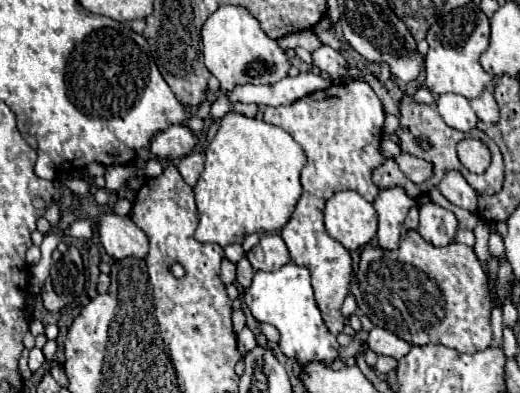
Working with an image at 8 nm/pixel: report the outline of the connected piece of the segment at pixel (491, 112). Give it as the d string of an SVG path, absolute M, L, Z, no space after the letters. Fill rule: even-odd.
M487 90L483 92L479 98L471 100L471 108L477 112L477 116L483 122L497 122L499 120L499 112L497 112L497 102L493 98L493 94Z

